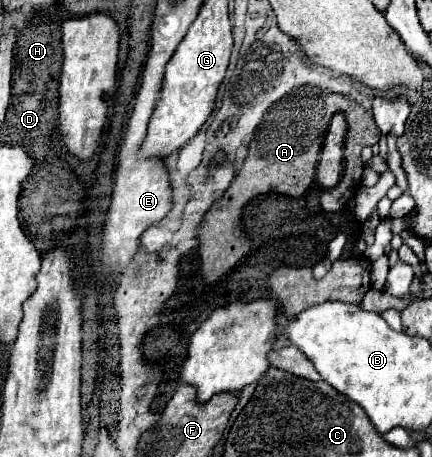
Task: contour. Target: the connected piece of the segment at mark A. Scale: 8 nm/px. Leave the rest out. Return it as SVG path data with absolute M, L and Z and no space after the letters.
M299 87L287 97L273 103L271 111L263 115L251 143L249 155L241 165L237 177L225 195L213 203L207 211L203 225L199 227L199 255L203 257L203 279L209 283L227 275L251 249L251 241L243 233L241 215L245 205L261 193L281 193L289 197L301 197L315 177L315 165L319 159L321 143L327 133L327 121L335 113L343 115L367 115L365 109L353 99L319 87Z

